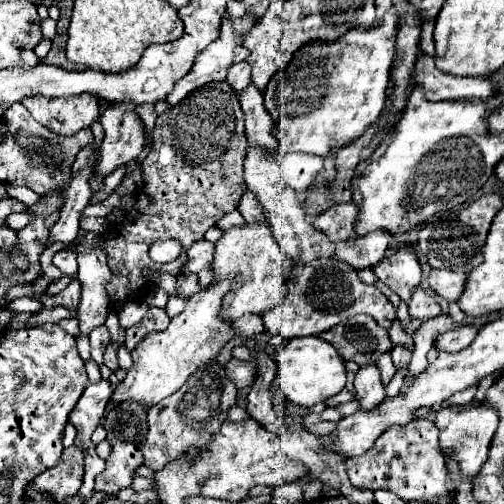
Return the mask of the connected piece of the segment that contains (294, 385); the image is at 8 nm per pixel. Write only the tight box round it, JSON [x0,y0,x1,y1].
[273,336,347,408]

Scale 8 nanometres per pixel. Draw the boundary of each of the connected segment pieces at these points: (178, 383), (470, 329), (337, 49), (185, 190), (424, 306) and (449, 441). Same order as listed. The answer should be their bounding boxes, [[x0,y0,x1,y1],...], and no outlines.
[[113,278,235,404],[437,326,477,352],[265,8,399,156],[101,82,247,308],[409,286,441,320],[435,400,499,478]]

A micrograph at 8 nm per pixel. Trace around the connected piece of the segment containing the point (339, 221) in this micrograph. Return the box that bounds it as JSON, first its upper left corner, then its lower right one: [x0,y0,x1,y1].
[313,202,393,270]

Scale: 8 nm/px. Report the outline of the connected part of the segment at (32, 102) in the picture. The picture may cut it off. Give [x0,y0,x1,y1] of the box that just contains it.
[21,92,99,136]

